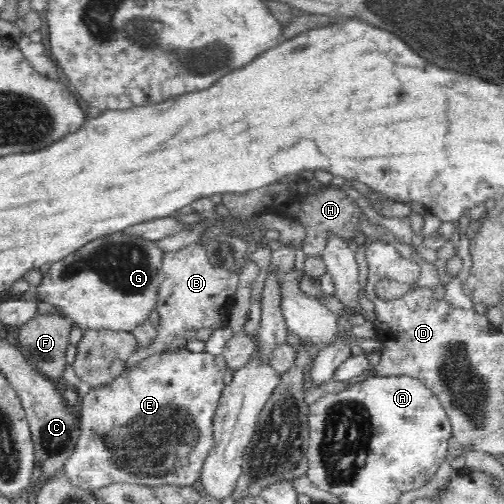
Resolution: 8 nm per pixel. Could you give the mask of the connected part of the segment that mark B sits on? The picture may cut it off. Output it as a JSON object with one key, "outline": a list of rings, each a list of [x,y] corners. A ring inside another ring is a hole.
{"outline":[[[193,243],[176,251],[164,254],[162,269],[165,275],[164,283],[160,286],[155,307],[160,315],[157,334],[148,346],[138,347],[126,363],[127,368],[135,366],[142,359],[150,355],[160,354],[164,351],[177,351],[184,349],[192,340],[206,342],[212,334],[220,328],[229,325],[229,306],[232,296],[236,294],[239,286],[239,273],[232,270],[232,265],[214,265],[208,260],[205,248],[199,243]]]}

